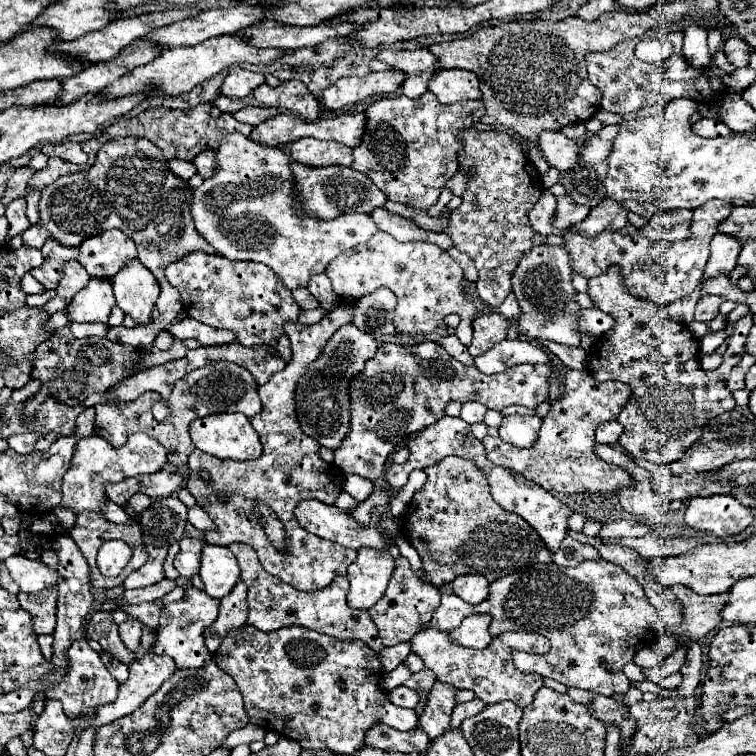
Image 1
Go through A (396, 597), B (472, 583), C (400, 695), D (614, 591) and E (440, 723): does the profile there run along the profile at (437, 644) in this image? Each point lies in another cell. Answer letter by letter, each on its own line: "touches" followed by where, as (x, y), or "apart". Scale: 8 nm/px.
A: touches (417, 632)
B: apart
C: apart
D: touches (526, 651)
E: touches (448, 684)

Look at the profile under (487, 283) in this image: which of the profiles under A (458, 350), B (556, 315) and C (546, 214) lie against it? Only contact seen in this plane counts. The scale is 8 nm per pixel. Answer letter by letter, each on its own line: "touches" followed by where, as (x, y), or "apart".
A: apart
B: touches (517, 267)
C: touches (529, 211)

